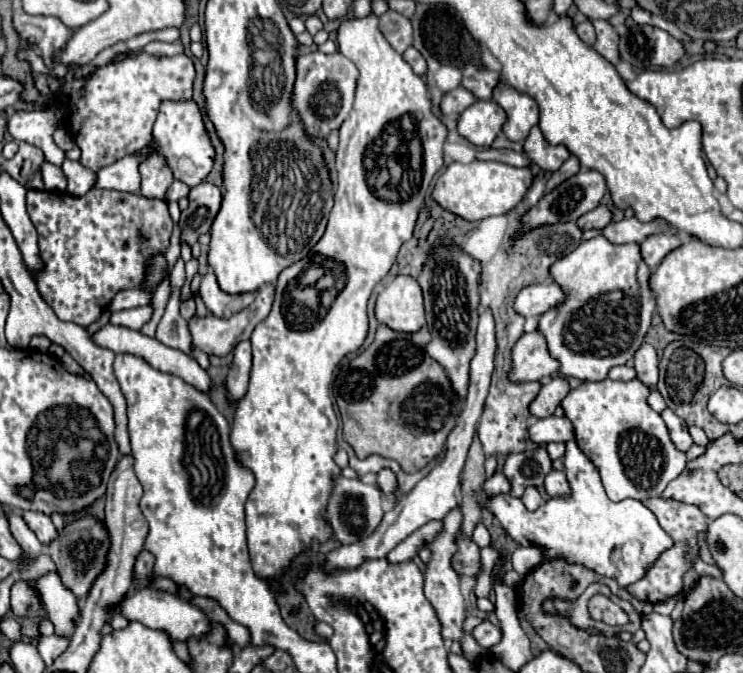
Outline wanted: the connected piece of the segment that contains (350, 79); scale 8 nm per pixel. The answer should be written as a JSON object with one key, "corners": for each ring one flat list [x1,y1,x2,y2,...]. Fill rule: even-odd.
{"corners":[[311,51,299,53,295,57,295,93,291,95,291,103,295,105,295,113,301,119,303,131,309,137,327,139,331,131,343,125,353,109,357,77,359,71,353,61,349,61,339,51,333,55]]}

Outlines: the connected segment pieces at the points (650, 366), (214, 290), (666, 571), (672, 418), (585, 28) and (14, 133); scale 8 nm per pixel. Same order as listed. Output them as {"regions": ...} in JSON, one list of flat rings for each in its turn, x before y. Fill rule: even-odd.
{"regions":[[[643,343,637,351,635,351,635,371,637,371,637,379,645,385,657,385,657,375,659,375,659,359,655,349,649,343]],[[209,271,201,279,199,297,203,299,205,307,215,317,231,317,233,313,239,313,241,309,245,309,253,301,253,293,245,293,245,295,229,295,229,293,223,293,219,289,219,285,217,285,217,279,215,279,213,271]],[[663,497,647,499,645,507,649,511,653,511,659,525,667,531,667,535,671,535,673,547,667,549,667,553,661,553,655,559,655,565,651,565,651,569,647,569,647,573,639,581,635,581,635,585,629,585,627,591,639,601,659,603,659,601,667,601,667,599,671,599,671,597,675,597,677,593,683,591,683,575,687,571,691,571,695,561,699,559,697,537,707,531,709,519,693,505,685,505,685,503,679,503,679,501,673,501,673,499,663,499]],[[665,409,665,411,661,413,661,417,663,417,663,421,665,421,667,429,669,429,669,437,671,437,673,445,675,445,679,451,685,453,685,451,693,445,693,439,691,439,691,435,689,435,689,431,687,431,687,423,685,423,683,419,679,419,671,409]],[[583,21,579,25,575,25,575,33,579,35,579,39,587,45,593,45,595,43,595,29,591,25,591,21]],[[51,109,43,111,17,111,11,115,7,131,15,141,37,145,37,141,53,141,57,119]]]}

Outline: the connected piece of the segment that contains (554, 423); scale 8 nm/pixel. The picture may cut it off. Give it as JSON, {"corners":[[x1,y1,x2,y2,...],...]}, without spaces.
{"corners":[[545,417,545,419,537,419,531,427,529,427,529,439,537,445,547,445,547,443,565,443,569,439,573,439,573,429,571,429,571,421,567,417]]}

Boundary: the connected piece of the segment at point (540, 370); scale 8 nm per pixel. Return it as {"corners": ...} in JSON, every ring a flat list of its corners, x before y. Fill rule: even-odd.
{"corners":[[537,331,521,335,521,339,511,349,511,371,509,381,527,383,551,377,559,371,559,363,549,355,545,337]]}

